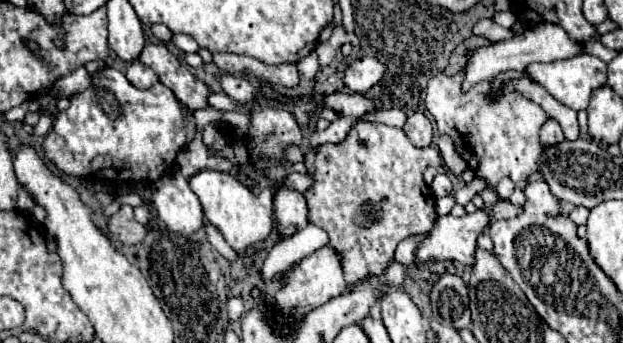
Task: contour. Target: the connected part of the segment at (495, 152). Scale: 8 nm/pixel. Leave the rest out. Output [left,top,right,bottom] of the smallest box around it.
[427,72,547,190]

